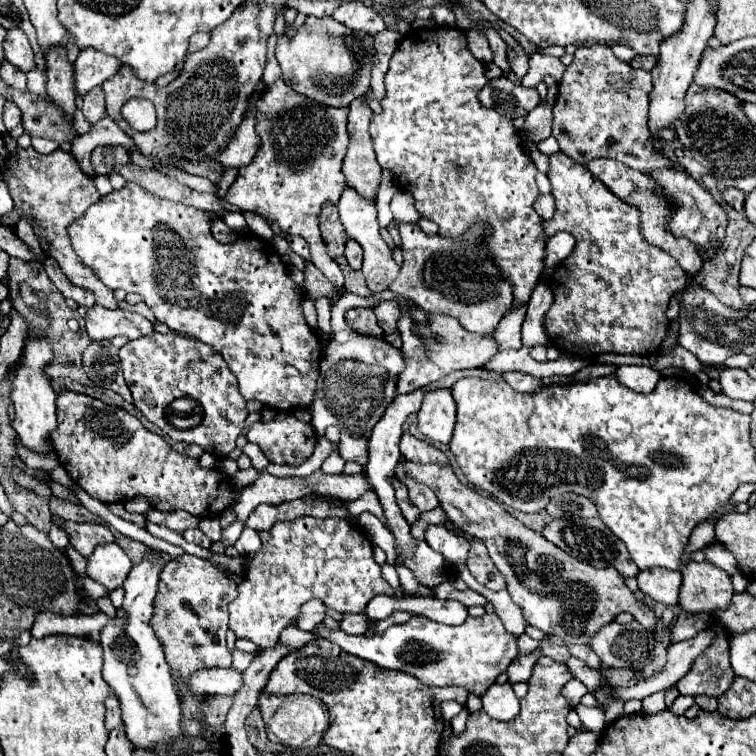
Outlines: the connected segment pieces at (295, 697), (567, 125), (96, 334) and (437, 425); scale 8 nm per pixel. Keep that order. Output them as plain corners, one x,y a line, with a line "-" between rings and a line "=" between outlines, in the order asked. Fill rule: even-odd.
261,694
257,708
267,726
267,735
273,743
287,744
293,748
315,748
321,744
321,736
329,728
327,708
318,699
309,695
289,694
282,696
267,696
-
313,700
313,702
311,702
=
579,46
575,60
559,82
555,100
553,136
561,152
579,164
593,158
613,158
639,172
673,168
673,162
655,150
647,124
651,74
635,70
615,58
609,46
=
95,304
87,310
87,334
91,340
109,340
113,336
127,336
129,340
147,336
153,332
153,324
135,312
109,310
=
451,388
429,390
423,398
421,410
417,412
419,432
437,444
449,444
455,426
455,414
457,406

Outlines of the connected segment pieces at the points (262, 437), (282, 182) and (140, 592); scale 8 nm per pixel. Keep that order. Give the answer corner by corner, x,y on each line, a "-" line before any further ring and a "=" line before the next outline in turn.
277,412
271,422
255,422
247,440
255,442
269,462
297,466
313,454
315,430
291,412
=
281,78
269,84
265,92
261,94
261,98
255,102
255,132
261,138
261,146
253,162
249,166
239,168
239,176
231,184
225,196
225,200
229,204
235,204
239,210
251,210
267,220
277,222
279,228
283,228
285,232
303,236
311,250
311,262
323,272
323,276
333,284
335,290
343,288
343,274
325,250
325,244
319,232
319,214
325,202
337,204
345,188
345,176
341,174
341,166
343,166
343,158
349,146
347,114
349,114
349,108
325,106
325,104
319,104
315,100
309,100
293,92
=
147,556
139,566
133,566
129,572
123,590
123,610
127,612
127,620
109,618
105,628
101,630
101,646
105,650
105,666
103,676
111,686
111,692
119,696
123,722
127,738
137,748
149,748
151,744
165,744
183,740
181,732
181,706
179,696
171,680
171,670
165,660
165,652
161,648
159,638
151,628
153,616
153,598
157,594
159,574
163,570
163,562
155,556

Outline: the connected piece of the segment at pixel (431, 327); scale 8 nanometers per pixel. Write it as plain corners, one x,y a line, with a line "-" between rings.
403,312
399,318
399,330
403,338
401,350
405,360
405,370
397,382
399,394
411,394
413,390
425,388
455,370
479,368
487,364
499,348
493,338
467,332
453,316
447,314
427,314
427,324
415,324
415,320
407,312

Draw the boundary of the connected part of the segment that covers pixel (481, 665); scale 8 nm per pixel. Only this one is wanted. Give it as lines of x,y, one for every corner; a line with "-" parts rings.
483,614
481,618
469,616
461,626
445,626
423,616
413,616
405,624
393,624
385,632
371,636
353,636
343,630
327,630
325,626
321,630
315,628
315,632
383,670
407,672
427,686
461,686
477,696
485,694
519,654
517,638
503,628
497,614

